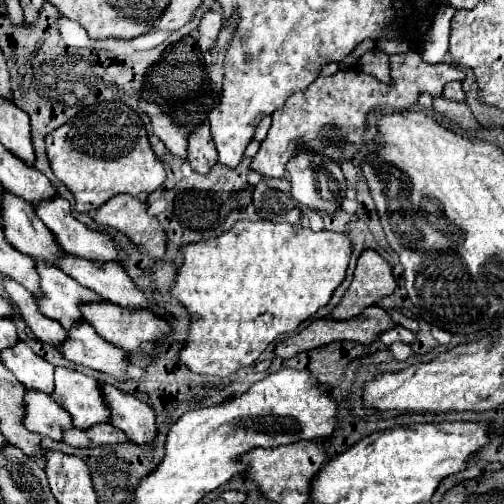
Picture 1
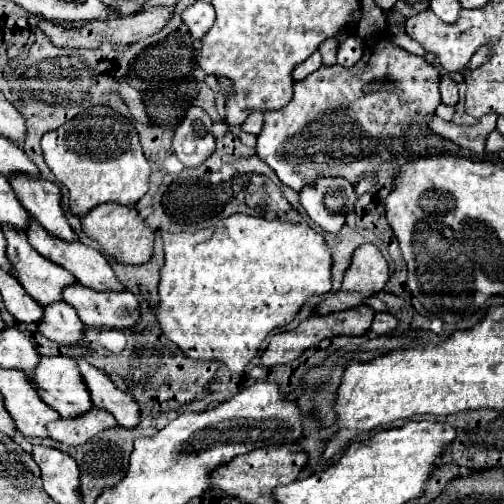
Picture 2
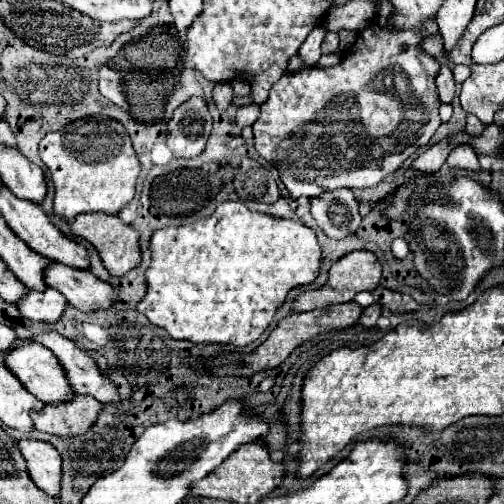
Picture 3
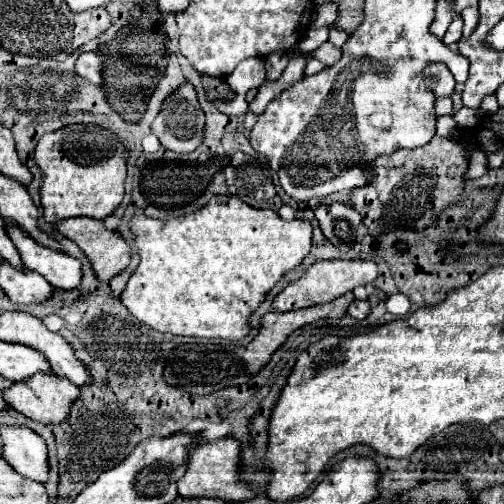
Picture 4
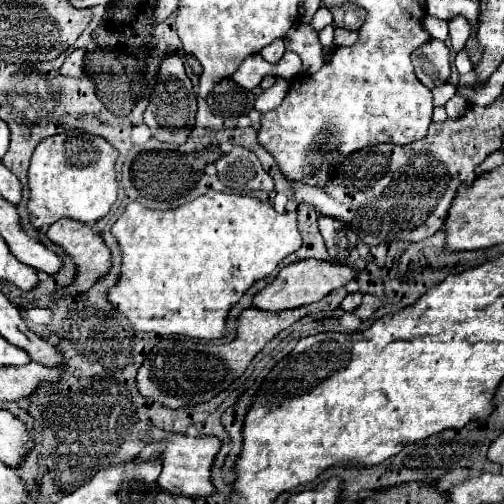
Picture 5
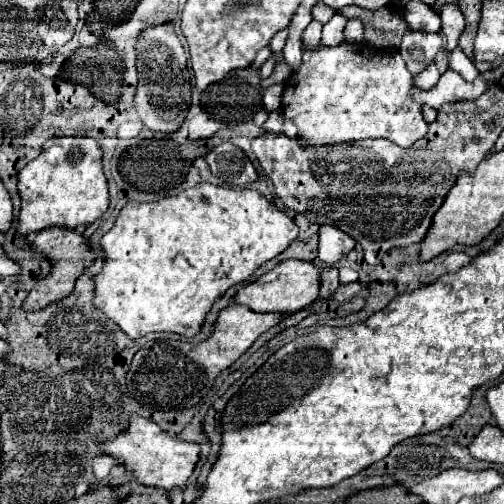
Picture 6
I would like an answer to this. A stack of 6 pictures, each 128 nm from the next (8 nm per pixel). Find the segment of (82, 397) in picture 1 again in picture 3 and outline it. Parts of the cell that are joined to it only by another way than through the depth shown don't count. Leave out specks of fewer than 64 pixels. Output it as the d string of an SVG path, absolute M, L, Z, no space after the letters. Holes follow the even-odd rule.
M24 342L12 352L2 354L14 376L46 404L60 404L72 396L72 388L64 378L58 358L42 344Z

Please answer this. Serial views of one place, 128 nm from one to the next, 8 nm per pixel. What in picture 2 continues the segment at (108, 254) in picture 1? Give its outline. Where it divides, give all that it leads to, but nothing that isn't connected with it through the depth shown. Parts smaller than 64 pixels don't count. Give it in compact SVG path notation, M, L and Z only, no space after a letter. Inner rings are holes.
M8 176L20 204L52 234L62 240L78 240L60 210L60 188L42 176Z

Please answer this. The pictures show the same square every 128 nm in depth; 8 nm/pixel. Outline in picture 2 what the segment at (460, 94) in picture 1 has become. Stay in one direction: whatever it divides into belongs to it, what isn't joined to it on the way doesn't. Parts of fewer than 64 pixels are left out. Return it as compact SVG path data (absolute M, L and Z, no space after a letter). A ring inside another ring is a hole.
M442 76L440 80L440 94L442 94L442 102L448 106L456 106L458 102L458 86L450 76Z

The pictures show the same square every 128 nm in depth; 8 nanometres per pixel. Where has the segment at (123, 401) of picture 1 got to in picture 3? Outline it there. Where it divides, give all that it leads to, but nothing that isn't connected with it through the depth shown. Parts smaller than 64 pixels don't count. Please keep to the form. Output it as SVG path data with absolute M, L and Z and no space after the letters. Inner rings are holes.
M46 330L40 334L30 336L32 342L38 342L54 352L54 356L60 360L64 374L68 378L68 384L78 394L90 394L98 402L114 402L118 400L118 390L110 384L108 378L104 378L96 366L96 362L76 344L64 336L60 336L54 330Z

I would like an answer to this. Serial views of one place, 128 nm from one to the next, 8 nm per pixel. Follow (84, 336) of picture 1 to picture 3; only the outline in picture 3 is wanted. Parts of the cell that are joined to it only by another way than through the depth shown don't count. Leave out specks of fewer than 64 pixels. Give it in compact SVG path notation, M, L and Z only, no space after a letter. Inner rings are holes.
M46 286L44 292L26 290L26 294L16 302L16 308L24 318L46 320L46 322L56 322L62 316L64 306L66 306L64 296L52 290L50 286Z

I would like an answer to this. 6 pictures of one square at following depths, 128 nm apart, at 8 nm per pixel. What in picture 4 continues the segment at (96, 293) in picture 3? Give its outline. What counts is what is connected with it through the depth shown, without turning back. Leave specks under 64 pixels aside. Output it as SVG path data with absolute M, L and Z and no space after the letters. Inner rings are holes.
M4 224L8 236L14 240L14 246L20 252L22 264L40 276L44 276L54 288L70 290L80 284L82 272L80 272L80 260L64 254L64 252L52 252L50 248L44 248L42 244L36 244L32 236L28 236L20 228L12 228L10 224Z

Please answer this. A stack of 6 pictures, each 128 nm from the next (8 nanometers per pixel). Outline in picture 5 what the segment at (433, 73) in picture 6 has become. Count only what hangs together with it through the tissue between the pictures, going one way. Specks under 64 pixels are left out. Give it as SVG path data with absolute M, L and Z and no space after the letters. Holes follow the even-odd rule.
M440 84L440 88L432 88L434 106L444 106L454 96L454 84Z

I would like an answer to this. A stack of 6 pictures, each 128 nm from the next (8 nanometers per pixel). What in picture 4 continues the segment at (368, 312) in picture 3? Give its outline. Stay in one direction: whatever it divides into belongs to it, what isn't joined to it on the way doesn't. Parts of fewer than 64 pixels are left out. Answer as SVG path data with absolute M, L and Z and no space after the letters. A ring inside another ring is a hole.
M354 300L354 302L348 306L348 314L350 314L354 320L364 320L368 312L370 312L370 304L368 304L366 300Z

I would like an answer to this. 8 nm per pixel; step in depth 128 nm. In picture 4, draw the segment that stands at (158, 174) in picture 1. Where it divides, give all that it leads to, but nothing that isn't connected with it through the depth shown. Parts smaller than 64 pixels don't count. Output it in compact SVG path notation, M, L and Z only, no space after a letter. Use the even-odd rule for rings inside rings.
M70 124L52 134L44 134L34 152L34 162L38 164L42 172L40 202L44 210L42 212L44 222L58 224L60 220L72 218L72 216L88 216L94 220L102 220L110 216L124 198L126 158L128 158L128 152L122 146L122 142L106 128L100 128L94 124Z

